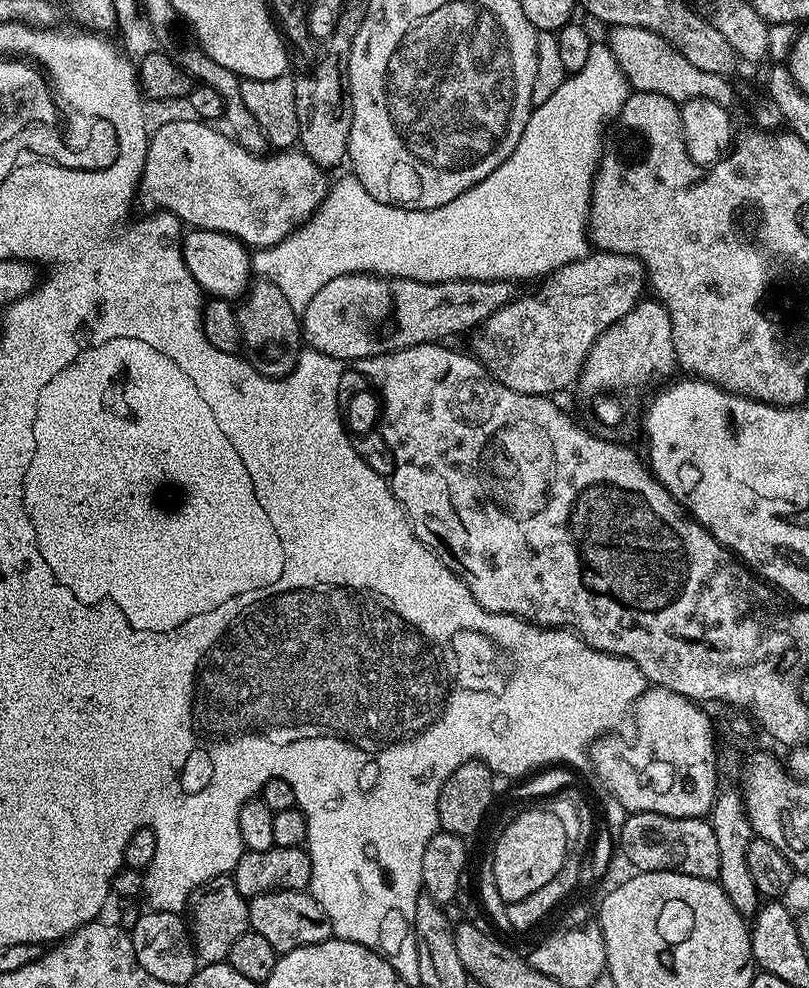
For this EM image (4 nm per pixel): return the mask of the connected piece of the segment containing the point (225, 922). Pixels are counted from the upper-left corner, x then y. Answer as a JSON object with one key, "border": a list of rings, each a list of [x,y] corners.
{"border":[[[231,875],[216,876],[188,893],[186,923],[197,961],[201,965],[223,964],[230,954],[230,946],[238,942],[241,934],[249,931],[248,900],[238,894],[238,886],[234,886]]]}

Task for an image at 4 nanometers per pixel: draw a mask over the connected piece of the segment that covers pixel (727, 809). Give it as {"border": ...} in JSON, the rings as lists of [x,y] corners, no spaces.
{"border":[[[721,787],[716,793],[716,800],[712,804],[710,823],[714,830],[714,839],[718,841],[718,870],[720,871],[718,882],[734,902],[734,906],[746,918],[755,916],[757,908],[762,903],[762,897],[754,886],[754,878],[750,878],[750,866],[746,866],[746,850],[754,839],[754,833],[750,826],[748,812],[744,808],[744,797],[741,789]]]}

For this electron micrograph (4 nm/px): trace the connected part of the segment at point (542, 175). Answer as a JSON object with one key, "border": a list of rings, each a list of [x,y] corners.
{"border":[[[600,42],[593,43],[588,61],[584,63],[582,70],[571,73],[564,79],[562,86],[558,86],[558,90],[554,90],[554,94],[550,94],[550,98],[546,98],[546,102],[533,107],[528,116],[528,128],[522,130],[522,138],[518,140],[518,146],[514,146],[514,150],[506,158],[506,162],[502,162],[502,166],[498,166],[498,170],[494,170],[489,176],[482,178],[482,182],[478,182],[470,190],[458,194],[458,198],[454,198],[454,202],[446,202],[446,206],[436,208],[436,228],[418,228],[418,208],[414,208],[414,228],[388,228],[388,212],[393,212],[396,206],[378,202],[369,194],[366,186],[362,186],[362,182],[356,175],[347,174],[348,176],[342,177],[337,184],[335,181],[329,187],[328,193],[324,195],[324,200],[316,207],[314,215],[308,217],[296,231],[291,232],[285,240],[274,246],[258,248],[251,253],[252,271],[257,277],[269,280],[278,286],[278,289],[286,294],[287,301],[299,314],[306,310],[306,306],[310,306],[310,298],[314,298],[314,294],[318,294],[318,290],[322,290],[322,286],[326,286],[326,282],[351,272],[366,272],[377,276],[397,276],[418,282],[446,282],[447,280],[511,280],[521,282],[520,280],[534,279],[533,281],[535,281],[537,278],[547,277],[555,268],[561,268],[589,255],[588,211],[592,208],[592,179],[596,176],[596,168],[600,164],[601,155],[606,147],[604,124],[611,125],[615,121],[622,106],[628,101],[629,95],[630,87],[627,76],[622,72],[622,67],[618,64],[618,60],[610,48],[603,43],[600,45]]]}

